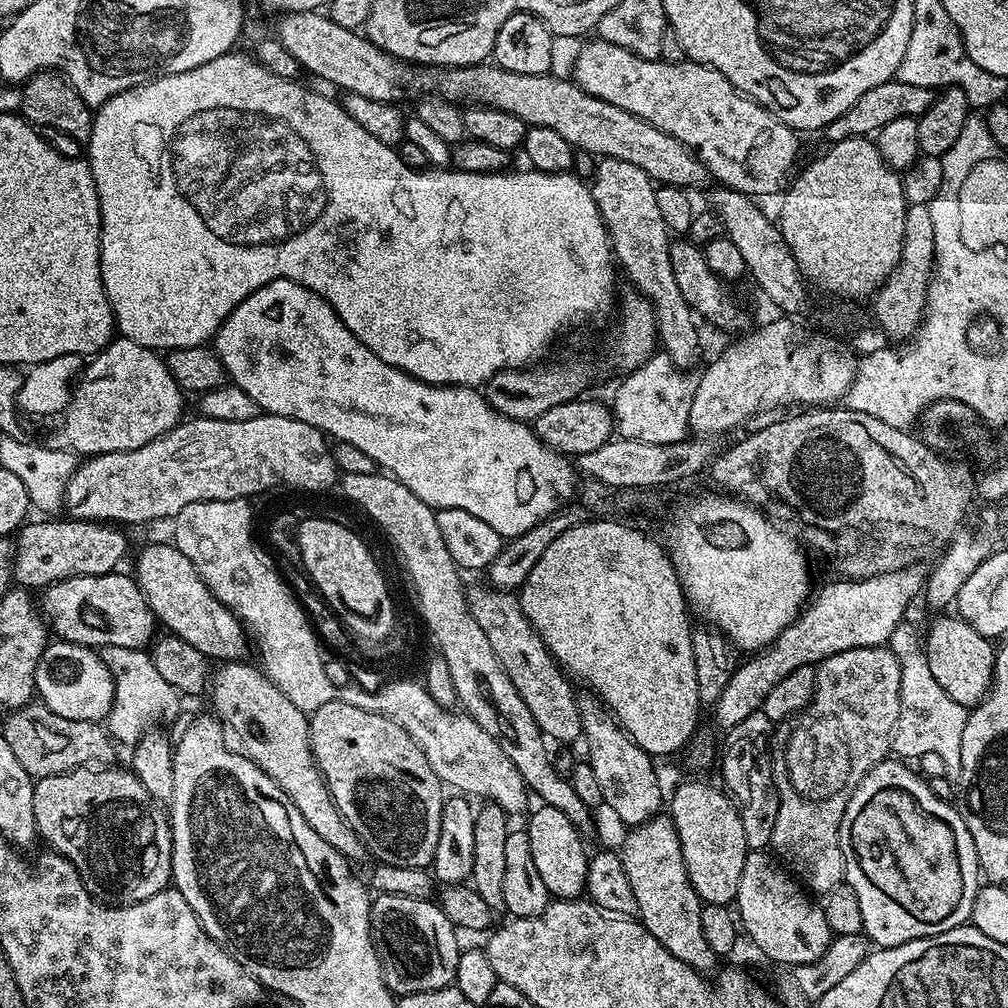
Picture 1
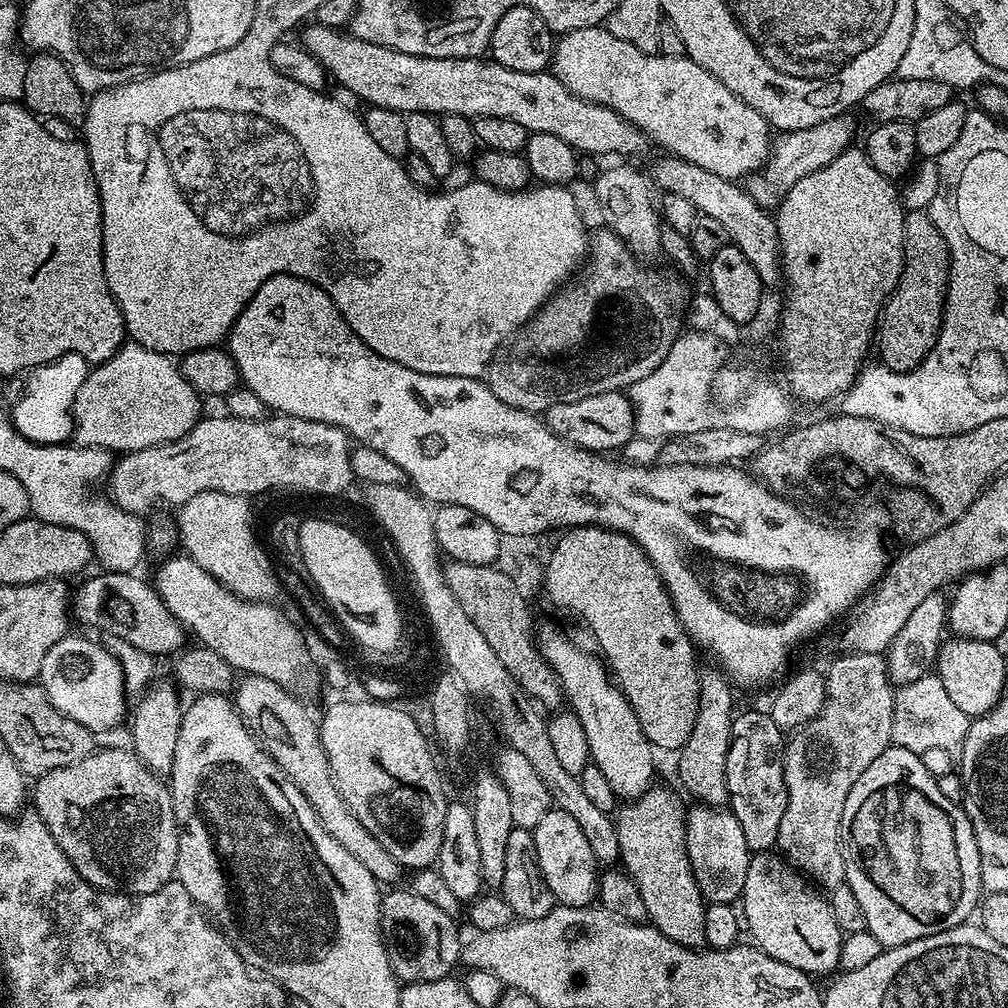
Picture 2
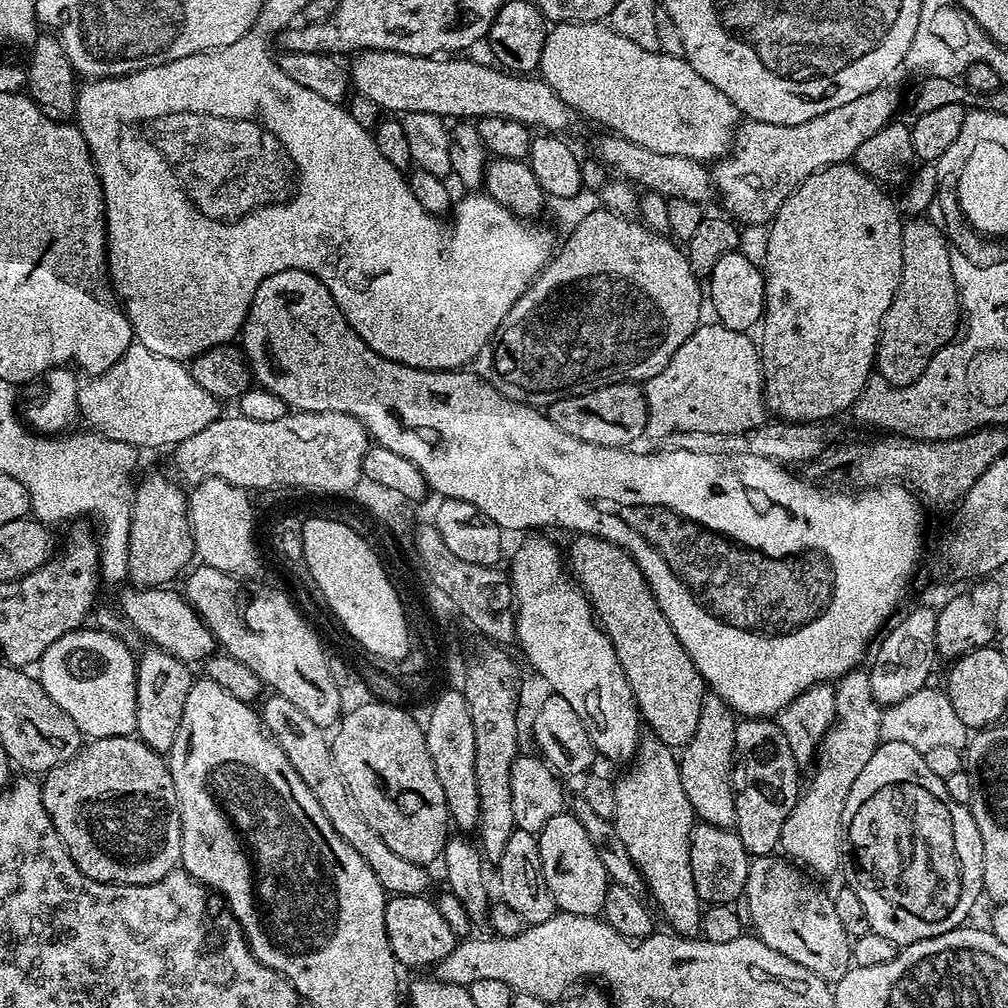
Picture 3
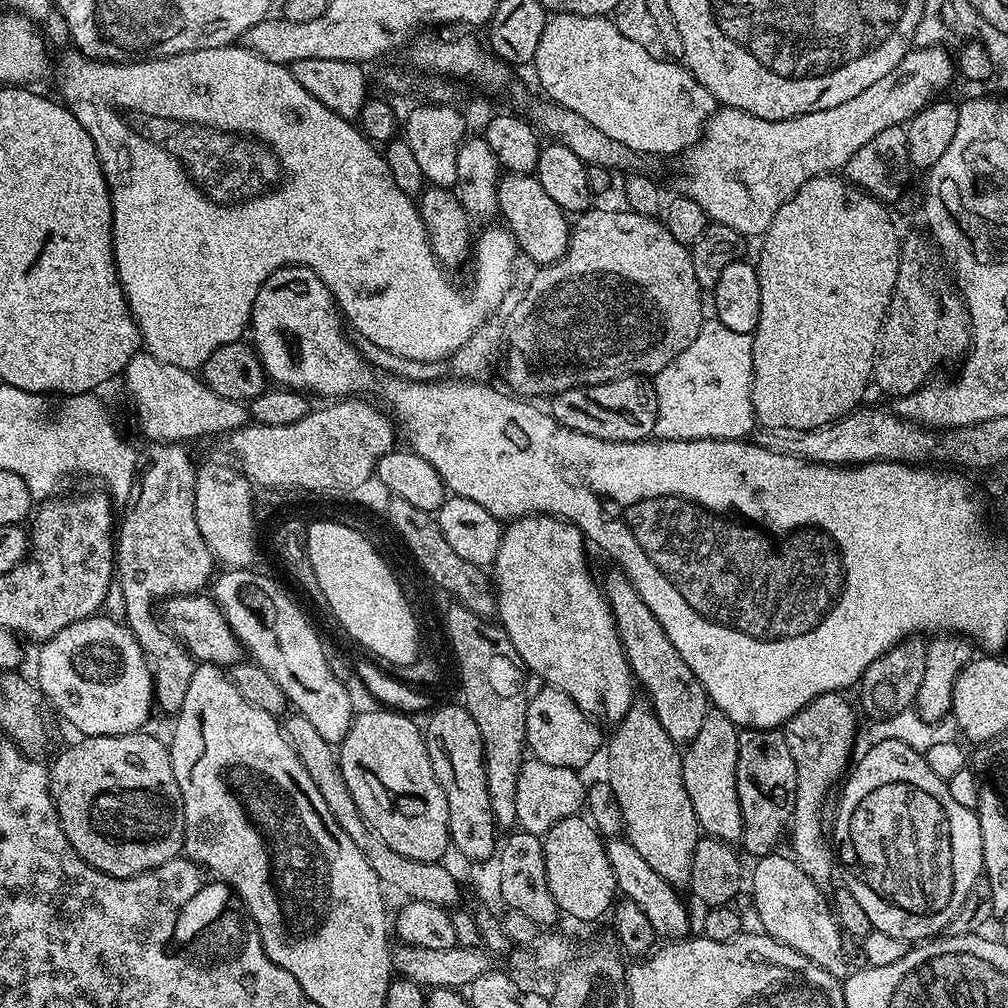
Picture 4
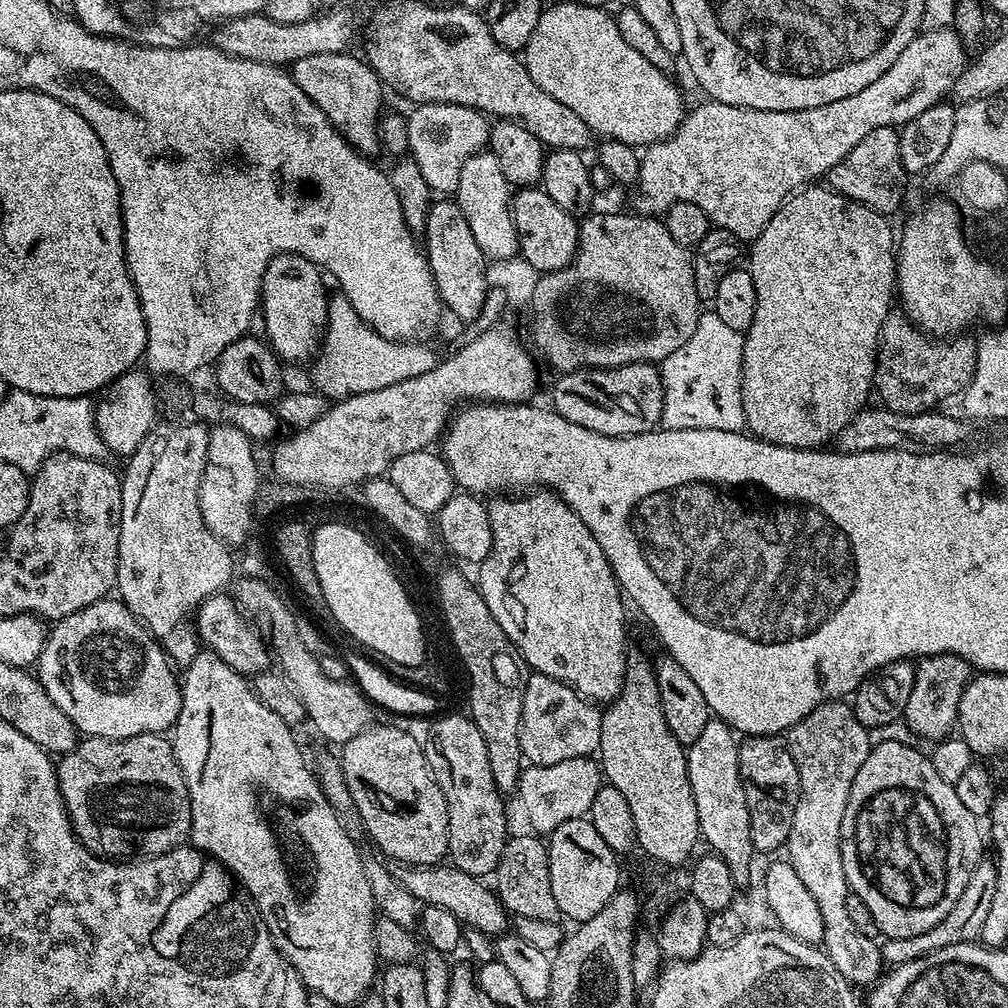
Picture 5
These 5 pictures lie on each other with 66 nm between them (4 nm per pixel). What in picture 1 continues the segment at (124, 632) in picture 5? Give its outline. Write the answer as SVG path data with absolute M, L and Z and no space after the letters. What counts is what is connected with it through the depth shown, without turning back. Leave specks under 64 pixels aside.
M52 642L44 649L42 658L36 667L36 692L42 703L51 712L58 714L62 718L100 722L107 717L108 711L112 708L114 682L112 681L110 670L106 666L106 662L100 657L97 649L88 648L85 644Z

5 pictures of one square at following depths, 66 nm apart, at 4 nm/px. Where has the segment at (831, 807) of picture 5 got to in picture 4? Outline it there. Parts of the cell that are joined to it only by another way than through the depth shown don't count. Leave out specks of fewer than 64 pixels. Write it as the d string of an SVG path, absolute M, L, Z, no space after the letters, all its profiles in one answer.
M824 692L815 696L806 707L798 710L798 714L791 716L782 726L786 746L790 746L796 771L790 852L802 871L817 882L831 878L832 860L834 864L833 849L832 852L828 849L828 840L824 837L824 803L828 800L828 791L845 779L853 759L852 747L856 744L856 714L846 697L847 695L838 692Z

